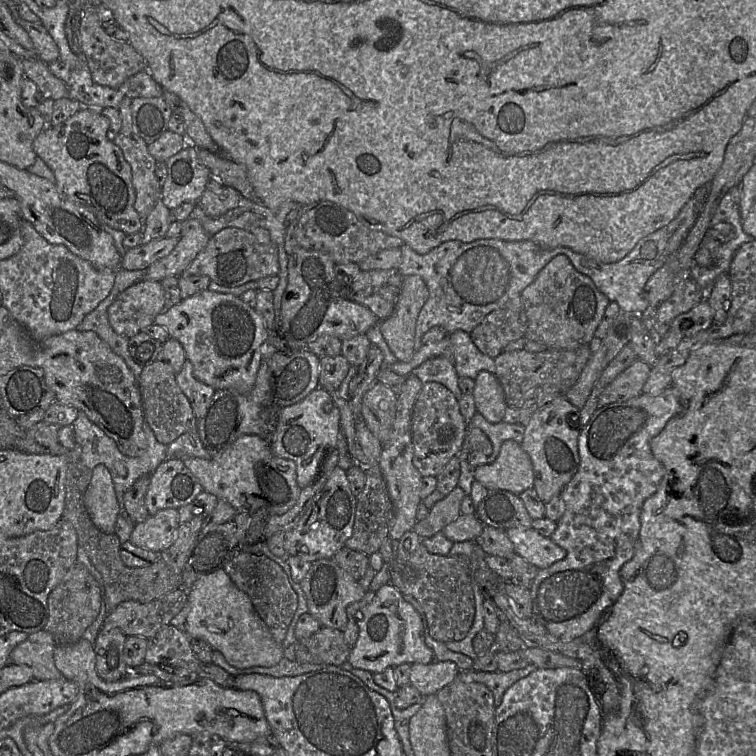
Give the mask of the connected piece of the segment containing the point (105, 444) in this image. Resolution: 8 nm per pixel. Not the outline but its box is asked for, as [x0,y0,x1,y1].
[72,411,168,515]

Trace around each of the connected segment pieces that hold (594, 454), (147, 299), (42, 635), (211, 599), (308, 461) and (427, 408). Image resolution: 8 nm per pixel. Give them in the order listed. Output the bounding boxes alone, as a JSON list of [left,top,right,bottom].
[[529,386,682,642],[108,279,165,338],[10,629,64,680],[184,568,284,668],[270,386,339,490],[411,382,467,477]]

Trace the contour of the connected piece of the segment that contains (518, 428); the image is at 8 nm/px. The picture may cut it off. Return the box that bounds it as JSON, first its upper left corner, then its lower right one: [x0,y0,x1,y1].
[469,412,525,464]

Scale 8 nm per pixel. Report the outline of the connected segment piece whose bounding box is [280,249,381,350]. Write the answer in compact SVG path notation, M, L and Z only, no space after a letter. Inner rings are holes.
M298 249L288 255L288 284L281 302L280 330L293 350L308 349L308 344L320 336L351 339L381 322L370 309L340 294L335 266L331 257L320 251Z

